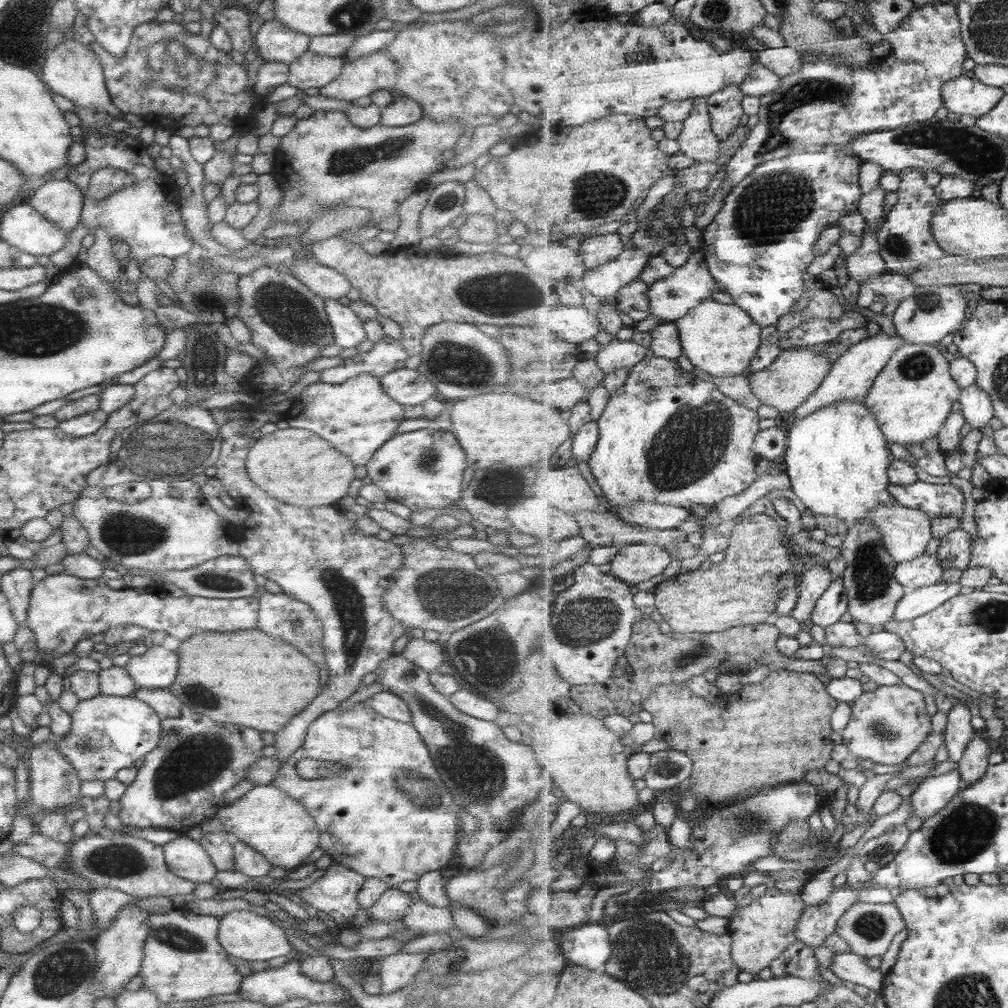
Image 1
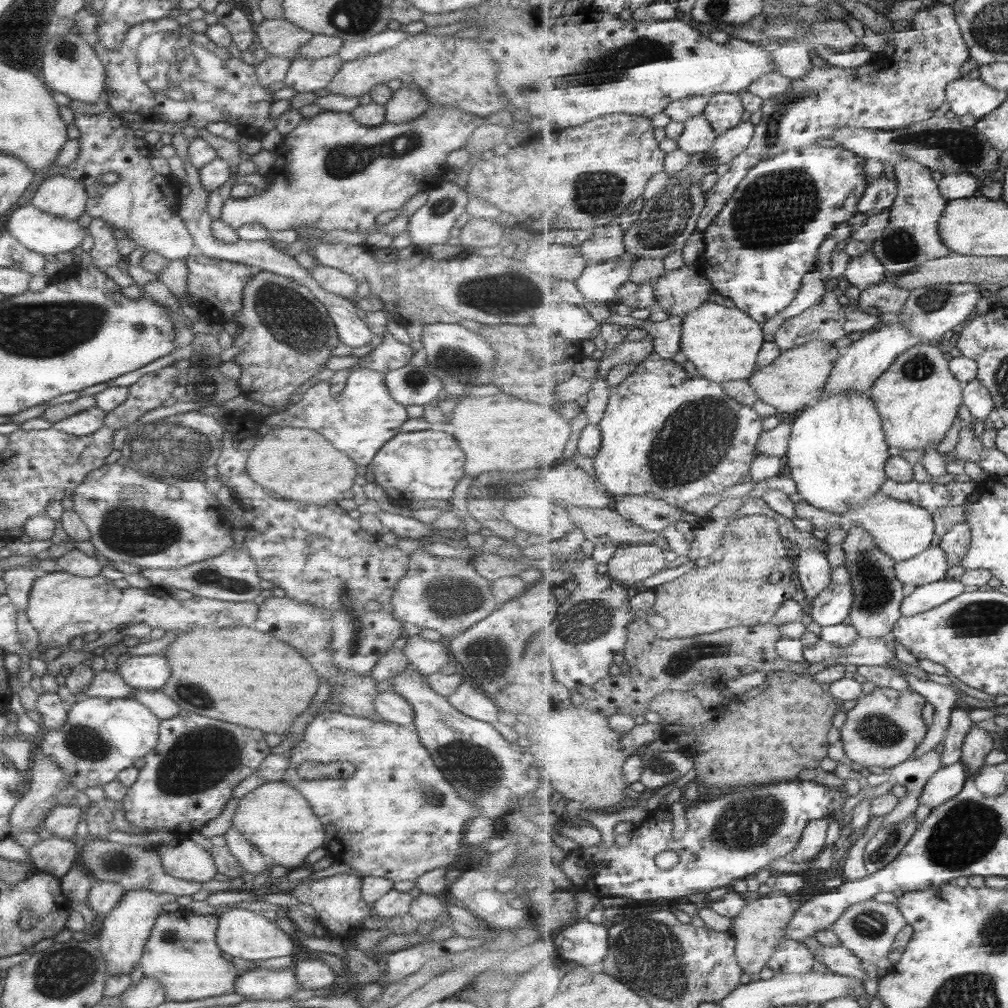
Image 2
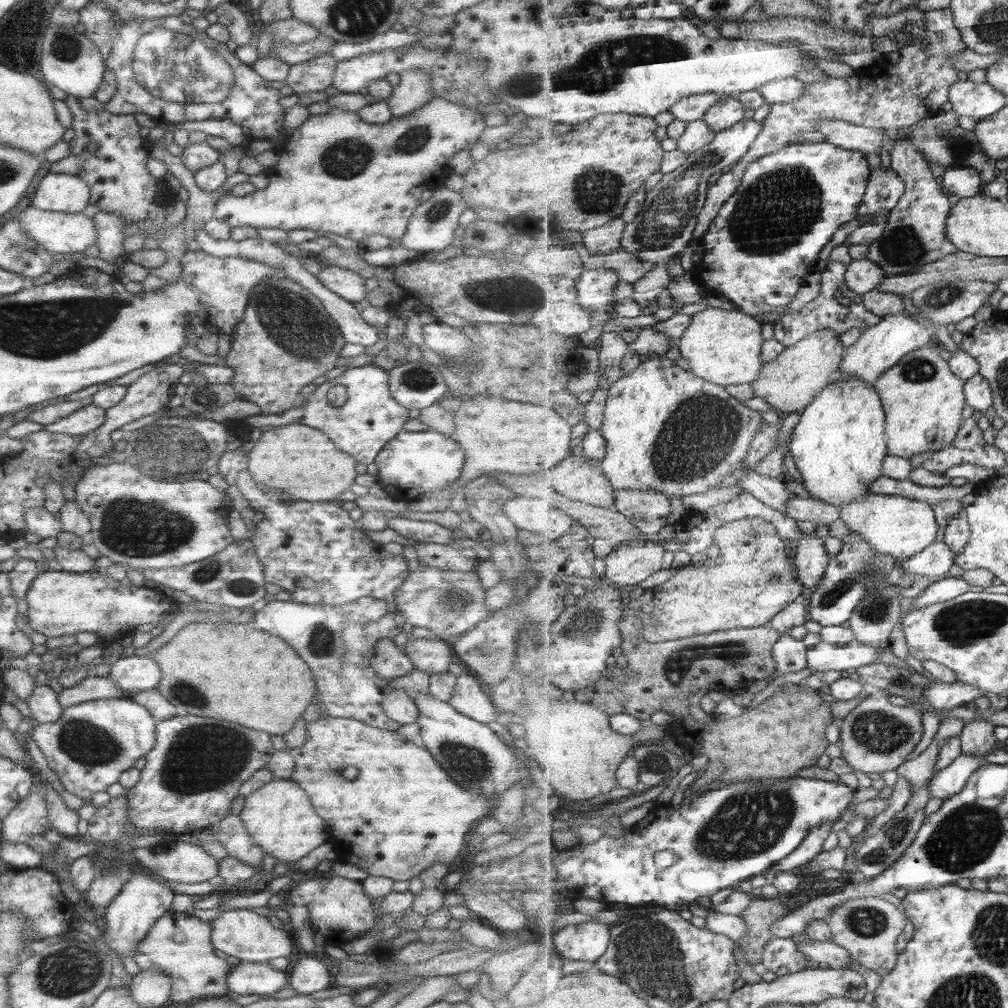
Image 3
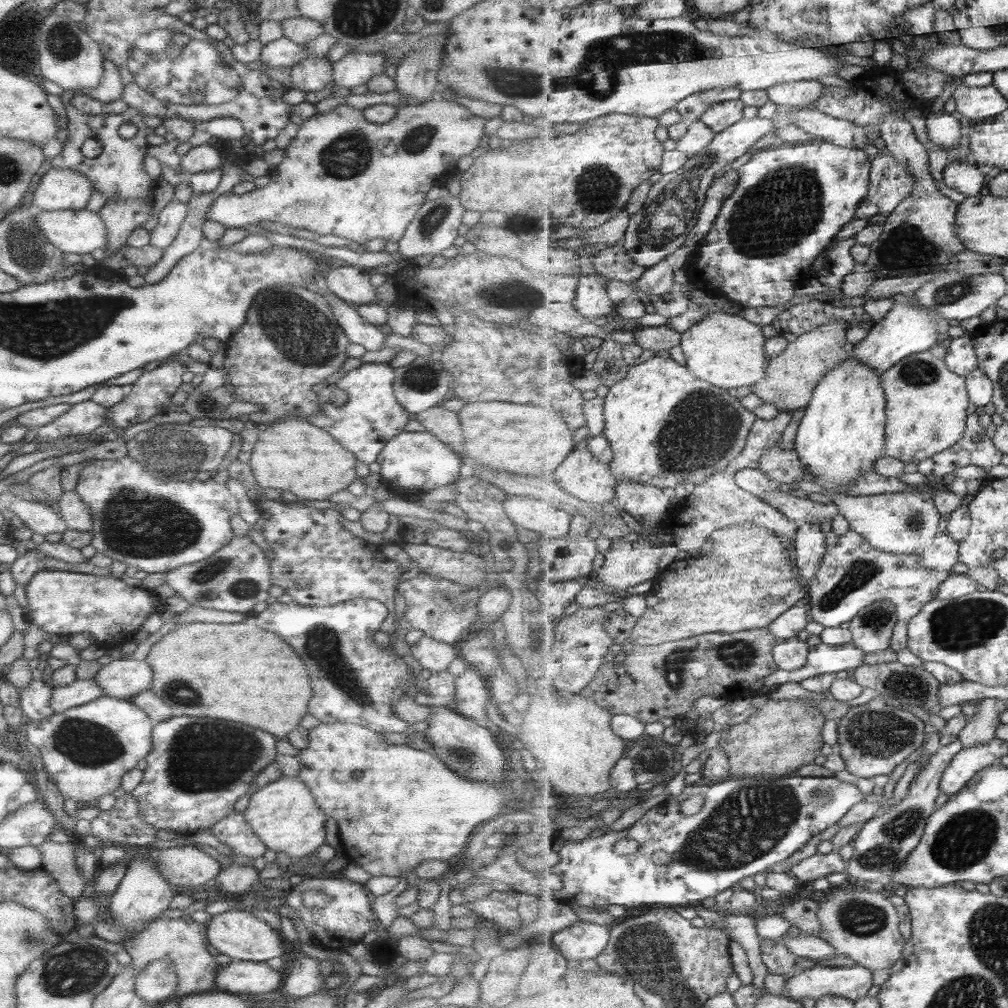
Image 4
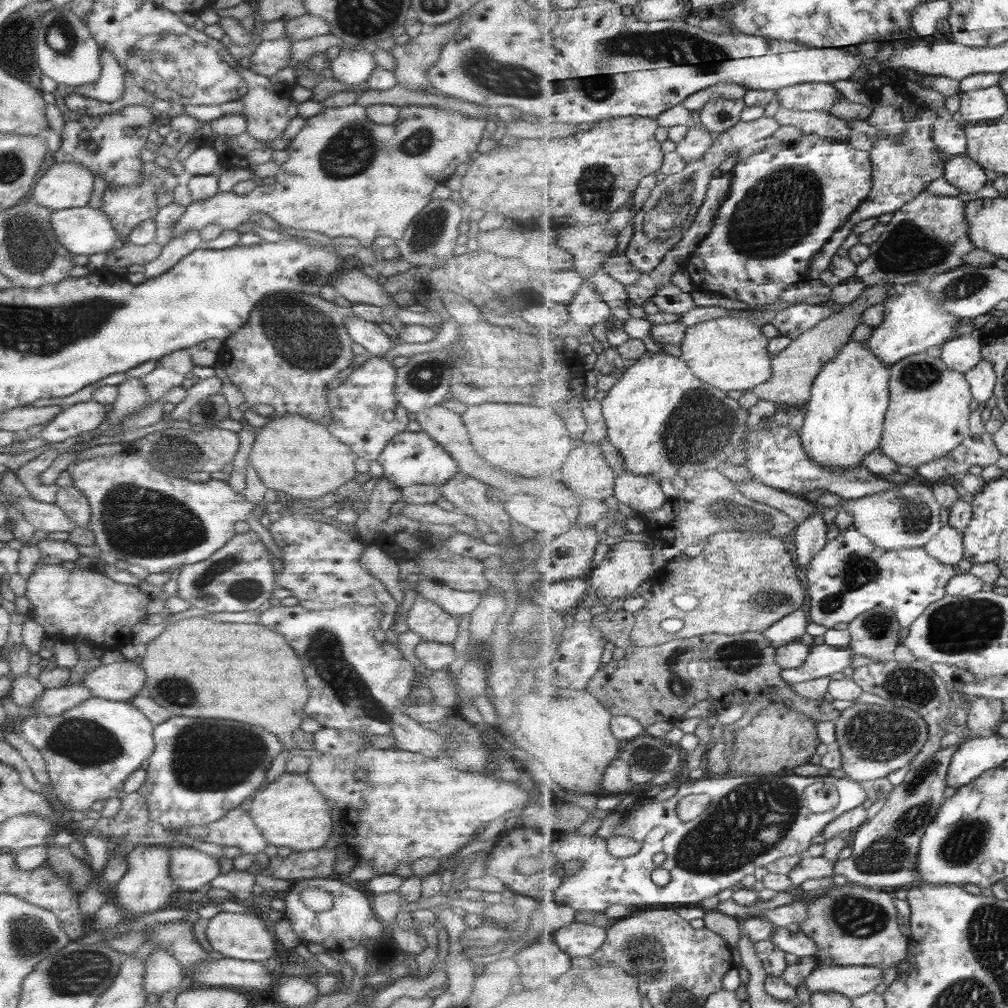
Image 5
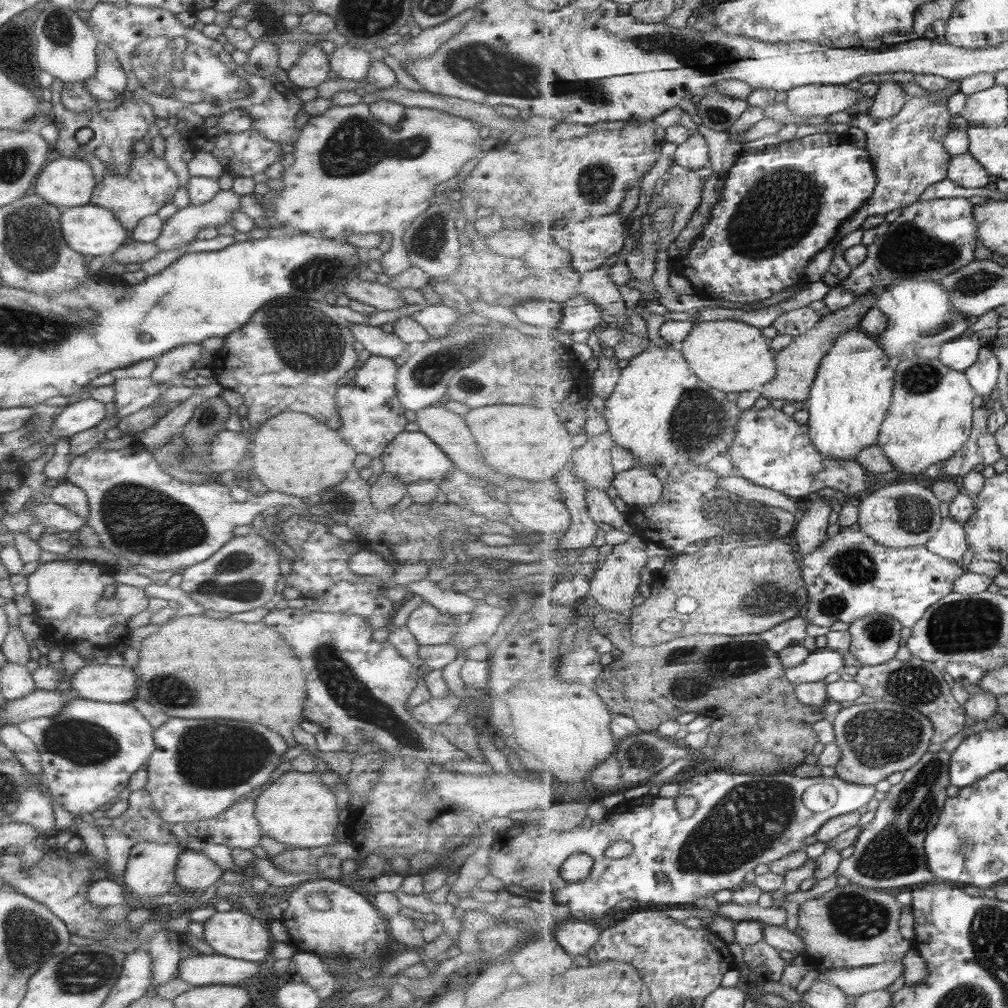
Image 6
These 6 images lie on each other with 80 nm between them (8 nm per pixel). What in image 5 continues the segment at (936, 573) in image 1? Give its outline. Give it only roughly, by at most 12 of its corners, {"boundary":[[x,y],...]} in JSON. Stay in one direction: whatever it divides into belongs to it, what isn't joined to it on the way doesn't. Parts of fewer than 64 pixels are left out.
{"boundary":[[950,523],[926,544],[947,566],[966,558],[964,534]]}

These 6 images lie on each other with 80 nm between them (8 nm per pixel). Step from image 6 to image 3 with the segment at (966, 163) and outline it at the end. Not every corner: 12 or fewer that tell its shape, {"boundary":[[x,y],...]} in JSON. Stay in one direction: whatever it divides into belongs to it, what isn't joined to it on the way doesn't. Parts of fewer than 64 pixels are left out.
{"boundary":[[942,169],[942,188],[962,198],[982,192],[980,171]]}

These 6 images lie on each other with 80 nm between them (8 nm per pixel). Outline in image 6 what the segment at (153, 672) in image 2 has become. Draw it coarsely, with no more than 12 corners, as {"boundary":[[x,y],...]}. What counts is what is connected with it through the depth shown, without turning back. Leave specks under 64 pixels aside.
{"boundary":[[92,661],[69,678],[78,698],[121,704],[134,697],[127,664]]}

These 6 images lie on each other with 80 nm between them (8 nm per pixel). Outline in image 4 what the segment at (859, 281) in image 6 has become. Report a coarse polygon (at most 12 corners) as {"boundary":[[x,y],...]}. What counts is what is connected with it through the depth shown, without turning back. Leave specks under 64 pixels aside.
{"boundary":[[888,114],[886,149],[914,189],[867,264],[878,279],[923,275],[967,250],[911,122]]}

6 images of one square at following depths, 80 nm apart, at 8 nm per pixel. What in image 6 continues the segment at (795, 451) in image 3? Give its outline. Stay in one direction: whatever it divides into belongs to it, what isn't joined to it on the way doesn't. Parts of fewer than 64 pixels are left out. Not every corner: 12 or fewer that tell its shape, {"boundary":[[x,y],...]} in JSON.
{"boundary":[[854,328],[819,367],[811,442],[835,460],[878,442],[899,359]]}

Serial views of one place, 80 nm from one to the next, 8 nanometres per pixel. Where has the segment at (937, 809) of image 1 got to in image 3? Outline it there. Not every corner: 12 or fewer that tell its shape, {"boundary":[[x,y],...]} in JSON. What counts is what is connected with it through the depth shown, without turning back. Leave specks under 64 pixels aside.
{"boundary":[[962,754],[951,767],[933,778],[930,798],[943,801],[966,788],[971,776],[985,763]]}

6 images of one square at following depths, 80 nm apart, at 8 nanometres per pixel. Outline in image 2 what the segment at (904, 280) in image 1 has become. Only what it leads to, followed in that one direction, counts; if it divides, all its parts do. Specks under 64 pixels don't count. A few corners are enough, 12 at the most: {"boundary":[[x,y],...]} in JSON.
{"boundary":[[897,275],[860,292],[859,306],[895,317],[911,291],[897,286]]}

